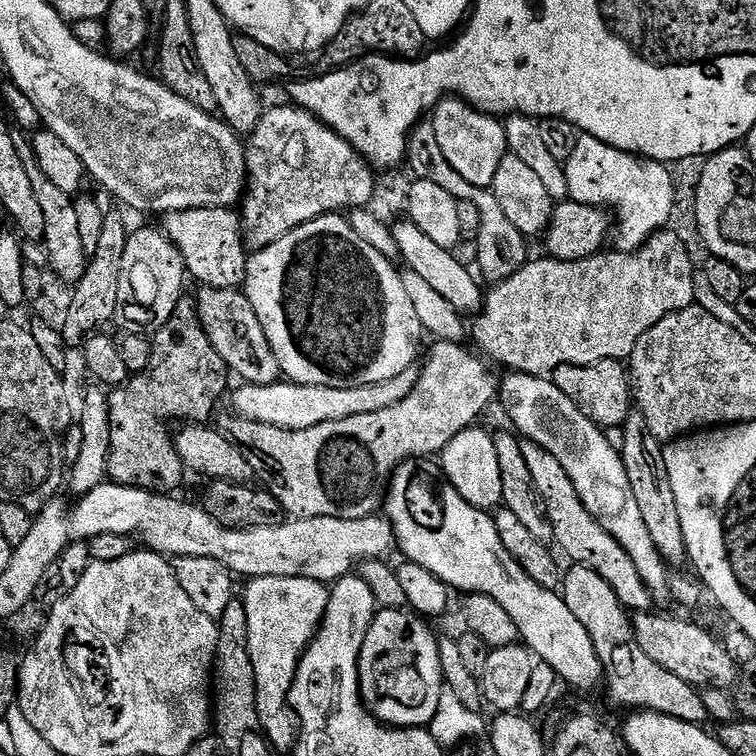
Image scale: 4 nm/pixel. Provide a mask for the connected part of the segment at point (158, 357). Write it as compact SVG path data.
M183 300L177 303L175 312L157 327L161 328L157 330L156 336L151 337L152 353L147 368L108 392L110 454L107 479L111 483L124 484L127 488L143 488L157 494L175 493L175 488L186 477L186 469L176 449L173 429L168 429L167 420L208 424L217 411L216 399L224 391L229 391L230 373L226 362L222 362L218 350L214 350L206 330L200 324L200 317L196 315L193 301Z

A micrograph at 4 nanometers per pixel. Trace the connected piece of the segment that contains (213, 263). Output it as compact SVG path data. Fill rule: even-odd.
M195 208L194 210L182 210L181 212L163 213L162 231L165 236L171 238L174 246L182 254L187 275L192 276L206 288L230 288L239 289L244 283L248 256L244 252L244 236L240 233L241 217L235 216L232 208Z

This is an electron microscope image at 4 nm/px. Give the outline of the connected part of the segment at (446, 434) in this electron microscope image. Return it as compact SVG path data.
M445 342L433 343L432 353L428 356L428 361L422 364L420 368L420 377L414 386L414 390L402 402L398 402L394 406L390 406L386 410L374 410L374 414L358 414L354 418L342 418L338 422L322 422L318 426L310 426L304 430L288 430L279 428L278 426L266 426L262 422L254 422L247 420L235 414L227 414L228 416L217 415L214 420L215 427L225 436L230 438L230 442L234 442L234 446L238 446L238 450L242 450L248 456L248 465L252 467L253 473L269 476L274 483L280 488L273 487L271 494L277 502L280 503L281 509L289 517L292 518L342 518L343 520L360 520L364 516L371 516L377 511L378 501L382 496L382 485L395 472L398 465L404 463L405 460L413 458L432 458L443 453L444 447L448 445L459 432L465 432L467 428L473 427L477 423L476 420L488 408L491 400L495 401L498 396L498 380L488 373L488 368L475 356L472 352L464 349L463 343L447 344Z

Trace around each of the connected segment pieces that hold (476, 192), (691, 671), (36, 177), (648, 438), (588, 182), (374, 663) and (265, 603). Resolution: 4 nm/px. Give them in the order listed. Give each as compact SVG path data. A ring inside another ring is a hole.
M431 119L421 120L408 135L406 168L413 172L416 180L435 182L437 186L442 186L442 190L448 191L457 200L469 200L478 206L481 215L481 232L478 239L480 268L484 271L485 278L489 280L489 285L499 284L505 276L514 275L519 268L528 263L530 259L529 241L520 233L518 226L514 226L514 222L506 218L506 213L502 210L502 205L498 203L498 198L491 188L479 188L474 186L474 182L466 182L466 178L462 178L462 174L458 174L458 170L450 166L446 154L442 154L442 146L438 146L438 138L434 138L434 126Z
M653 611L638 612L631 617L632 629L636 635L638 646L642 646L642 654L646 654L662 670L670 670L670 674L678 674L682 682L691 684L697 690L706 688L718 688L721 690L732 690L738 684L738 664L732 661L732 656L707 632L704 628L699 628L696 624L691 624L688 620L675 620L674 617L654 616Z
M13 131L14 146L18 146L18 158L22 158L22 167L30 174L30 182L34 182L34 195L38 197L38 206L42 206L42 218L46 218L43 246L48 251L48 265L53 274L67 286L74 286L86 274L90 257L82 246L82 237L78 231L78 210L73 197L66 195L46 174L42 174L42 166L34 158L31 139L23 131Z
M638 410L628 415L628 420L622 426L623 432L624 441L619 441L618 447L620 455L624 457L626 474L630 477L638 511L642 513L642 522L646 522L646 530L650 530L650 538L654 538L654 546L666 564L675 566L685 563L688 560L688 551L682 534L682 518L678 516L678 502L674 502L674 490L670 490L670 474L666 474L661 441L656 440L654 434L650 434L650 426L646 426L646 418Z
M583 134L578 138L578 147L575 148L574 154L570 154L568 161L563 164L564 173L566 174L566 186L568 187L568 199L578 202L579 204L589 204L595 208L613 210L620 215L620 220L624 224L636 224L644 216L644 208L640 203L648 204L652 200L652 228L664 230L669 227L672 220L672 211L676 208L676 184L672 181L672 172L667 163L656 162L651 167L645 166L633 153L623 152L606 142L602 142L593 136Z
M380 608L372 620L370 630L360 651L360 697L368 711L380 721L394 728L422 728L431 725L438 710L438 698L444 689L444 671L440 665L440 640L432 633L425 617L402 608Z
M257 576L249 579L247 584L242 599L246 606L250 662L254 662L258 718L269 744L277 753L291 753L298 739L298 721L288 695L300 658L320 627L320 618L328 605L329 589L310 578Z

